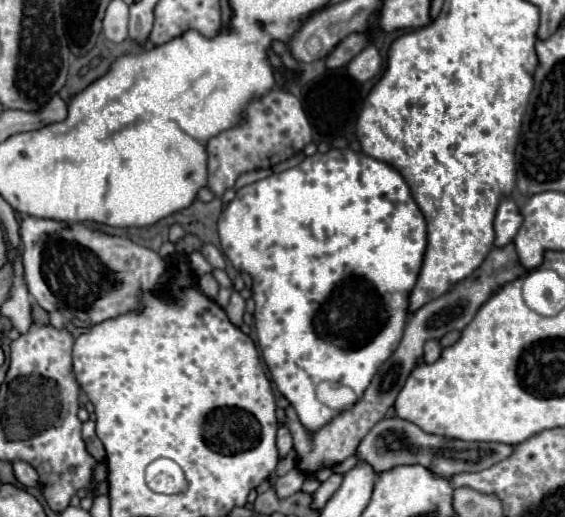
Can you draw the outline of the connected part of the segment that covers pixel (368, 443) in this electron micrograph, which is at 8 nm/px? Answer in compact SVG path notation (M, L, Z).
M389 417L381 419L359 443L357 453L363 461L371 461L375 465L375 471L387 471L395 465L411 465L411 463L421 463L423 467L431 469L433 473L451 479L455 473L463 471L483 471L499 461L503 457L511 455L513 445L503 445L503 443L467 443L459 439L449 439L449 437L439 437L425 433L421 427L417 427L411 421L399 419L399 417Z

